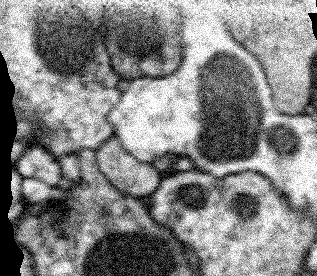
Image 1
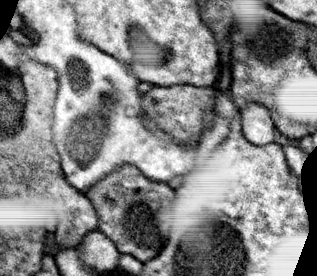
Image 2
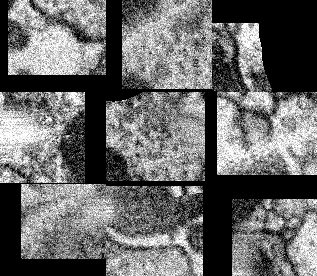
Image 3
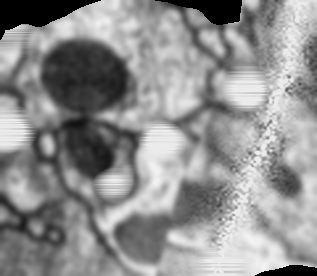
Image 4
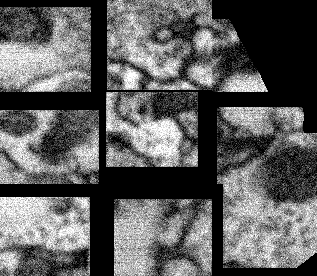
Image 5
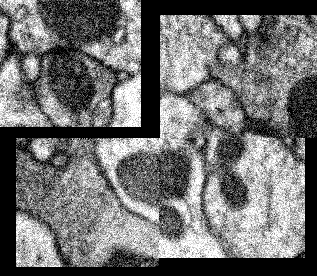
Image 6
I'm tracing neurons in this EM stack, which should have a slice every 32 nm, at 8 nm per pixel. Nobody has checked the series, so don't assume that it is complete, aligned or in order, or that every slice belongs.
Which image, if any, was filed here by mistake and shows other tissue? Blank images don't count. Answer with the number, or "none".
none

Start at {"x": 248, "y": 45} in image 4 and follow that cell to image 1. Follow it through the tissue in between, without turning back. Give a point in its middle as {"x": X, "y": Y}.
{"x": 69, "y": 166}

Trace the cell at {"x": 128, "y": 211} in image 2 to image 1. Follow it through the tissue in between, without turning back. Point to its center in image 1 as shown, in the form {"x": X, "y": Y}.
{"x": 143, "y": 39}

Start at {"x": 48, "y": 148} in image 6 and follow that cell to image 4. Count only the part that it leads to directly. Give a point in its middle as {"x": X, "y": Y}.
{"x": 36, "y": 228}

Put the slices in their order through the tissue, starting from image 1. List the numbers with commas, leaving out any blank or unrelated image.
1, 3, 6, 4, 5, 2

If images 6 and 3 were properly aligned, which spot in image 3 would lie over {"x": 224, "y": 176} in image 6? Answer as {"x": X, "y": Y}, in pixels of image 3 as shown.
{"x": 316, "y": 164}

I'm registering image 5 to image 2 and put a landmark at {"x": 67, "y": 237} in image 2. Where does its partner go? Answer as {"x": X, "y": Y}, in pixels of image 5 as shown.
{"x": 181, "y": 46}

